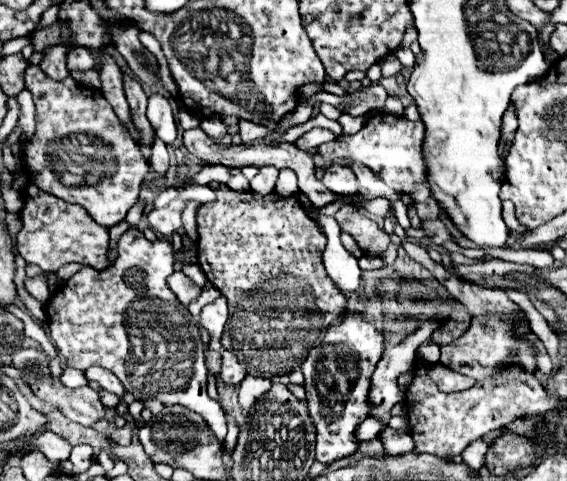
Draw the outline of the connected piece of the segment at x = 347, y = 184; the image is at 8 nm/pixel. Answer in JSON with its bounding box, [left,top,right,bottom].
[322,164,356,196]

